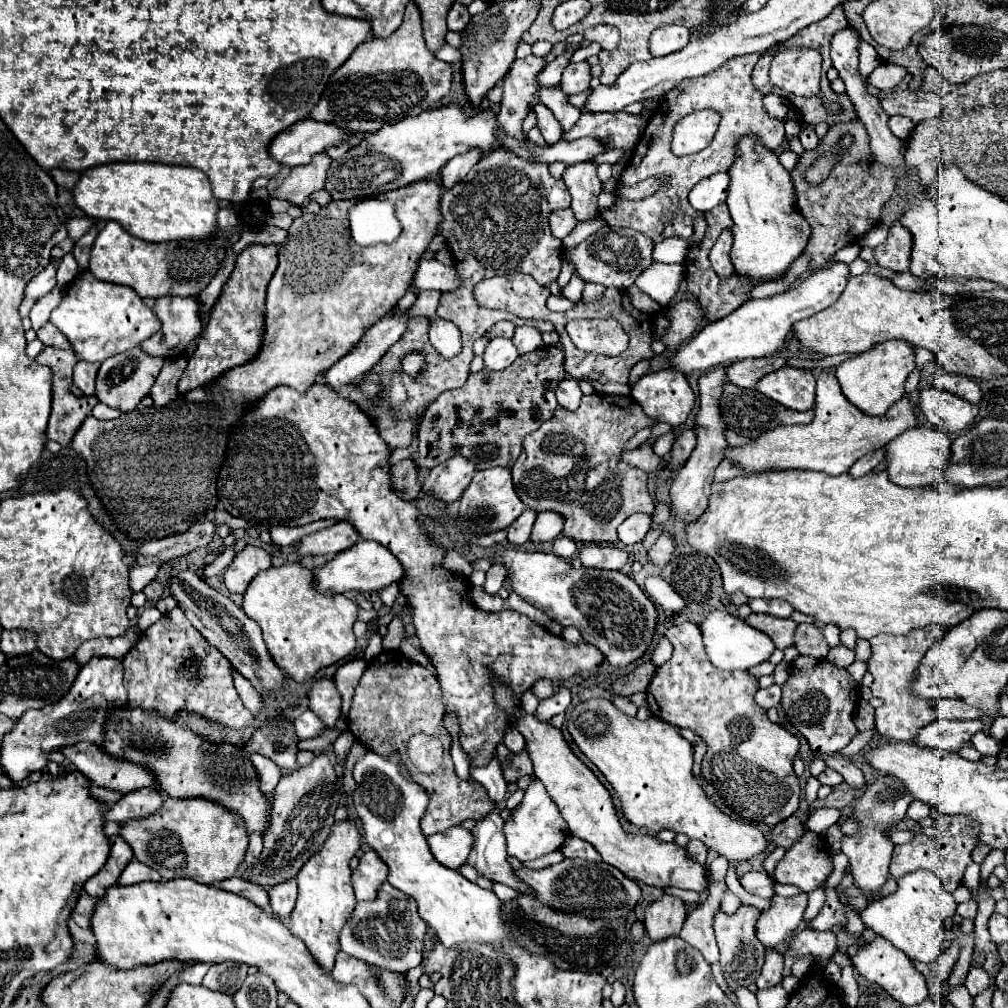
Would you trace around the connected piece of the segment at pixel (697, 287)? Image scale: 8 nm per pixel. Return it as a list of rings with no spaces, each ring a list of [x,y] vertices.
[[[726,203],[714,207],[710,213],[706,213],[706,221],[708,221],[708,229],[706,229],[706,235],[700,243],[700,247],[696,245],[694,249],[690,249],[688,257],[686,257],[686,283],[688,283],[688,289],[690,293],[696,297],[696,301],[702,305],[704,313],[706,313],[706,319],[710,321],[718,321],[726,315],[730,315],[732,311],[736,311],[744,301],[748,301],[748,293],[750,289],[754,287],[754,283],[746,281],[746,277],[738,277],[738,275],[732,275],[728,279],[720,279],[714,269],[710,267],[710,261],[708,261],[708,253],[716,241],[716,237],[720,235],[722,229],[730,229],[732,221],[730,221],[730,213],[728,213],[728,207]]]

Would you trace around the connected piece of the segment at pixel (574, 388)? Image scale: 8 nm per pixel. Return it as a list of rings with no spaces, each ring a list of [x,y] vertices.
[[[564,379],[556,389],[556,399],[558,399],[562,409],[576,411],[580,405],[580,399],[582,399],[582,391],[580,391],[578,381],[576,379]]]

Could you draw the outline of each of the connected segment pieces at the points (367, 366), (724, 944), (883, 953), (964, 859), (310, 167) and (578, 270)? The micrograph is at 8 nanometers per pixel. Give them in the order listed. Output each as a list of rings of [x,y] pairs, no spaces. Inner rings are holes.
[[[384,317],[382,321],[374,323],[358,341],[358,345],[324,373],[324,385],[334,391],[340,391],[342,387],[352,385],[358,377],[368,373],[384,357],[384,353],[402,337],[406,321],[408,317]]]
[[[740,907],[736,913],[728,915],[722,909],[716,911],[714,915],[714,931],[716,931],[716,941],[720,947],[720,967],[724,971],[724,977],[728,981],[730,991],[736,991],[738,987],[750,987],[762,969],[764,963],[764,945],[758,941],[754,933],[754,925],[758,923],[760,909],[756,907]]]
[[[876,937],[874,941],[866,943],[854,957],[852,957],[854,967],[858,969],[860,975],[864,975],[870,983],[880,985],[886,993],[890,993],[900,1005],[918,1005],[922,1003],[930,991],[926,987],[926,981],[922,977],[920,971],[916,971],[910,963],[910,959],[898,951],[890,941],[886,941],[884,937]]]
[[[958,817],[958,835],[938,835],[936,839],[932,839],[924,833],[916,833],[910,843],[896,845],[894,857],[890,863],[890,873],[892,877],[902,877],[904,873],[910,873],[916,869],[928,869],[952,893],[956,887],[962,885],[962,875],[964,875],[964,869],[972,863],[972,849],[976,847],[976,843],[978,839],[976,839],[974,823],[970,823],[966,817]]]
[[[320,153],[320,155],[314,155],[312,163],[294,167],[290,175],[284,179],[284,183],[274,191],[274,197],[302,205],[306,197],[324,189],[330,161],[332,159],[326,153]]]
[[[606,225],[604,229],[596,231],[594,235],[590,235],[582,243],[578,243],[576,247],[564,249],[562,259],[566,259],[572,265],[574,273],[578,277],[582,277],[584,281],[600,283],[604,287],[628,289],[634,283],[636,275],[652,263],[652,249],[654,249],[654,245],[646,235],[642,235],[634,229]]]

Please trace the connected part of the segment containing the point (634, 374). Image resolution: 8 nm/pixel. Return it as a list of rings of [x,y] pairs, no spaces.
[[[640,361],[636,367],[632,367],[632,371],[630,371],[630,387],[634,387],[634,383],[638,383],[638,379],[640,377],[644,377],[646,373],[648,373],[648,369],[650,369],[650,361]]]

